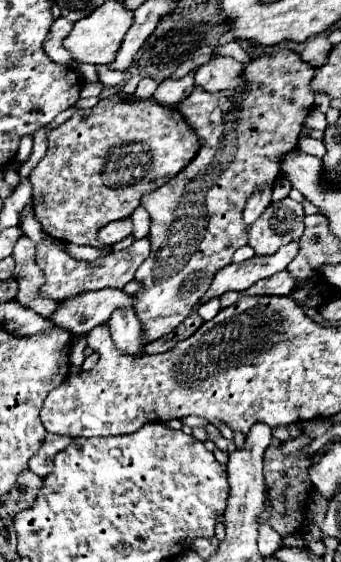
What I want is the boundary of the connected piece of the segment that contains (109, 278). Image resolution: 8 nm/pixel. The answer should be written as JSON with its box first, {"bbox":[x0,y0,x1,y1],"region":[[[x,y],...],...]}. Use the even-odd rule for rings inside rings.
{"bbox":[36,238,150,302],"region":[[[44,238],[36,244],[36,264],[40,266],[40,270],[44,272],[44,278],[46,278],[46,282],[44,282],[44,286],[40,286],[38,294],[42,298],[64,302],[64,300],[76,298],[78,294],[88,292],[88,290],[124,288],[134,278],[134,272],[144,262],[144,258],[148,258],[148,252],[150,252],[150,242],[148,242],[148,238],[142,238],[142,240],[136,240],[130,248],[122,250],[122,252],[112,252],[94,262],[86,262],[86,260],[72,258],[68,254],[64,242]]]}

